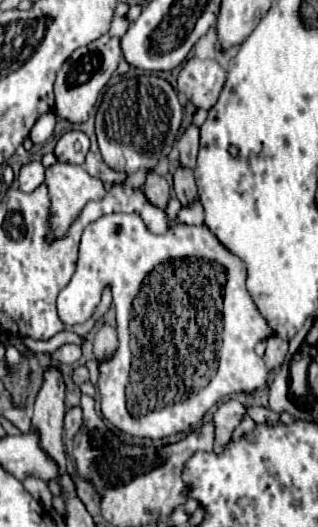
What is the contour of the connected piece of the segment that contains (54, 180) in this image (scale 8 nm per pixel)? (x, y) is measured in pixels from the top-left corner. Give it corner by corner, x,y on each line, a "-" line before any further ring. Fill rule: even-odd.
56,163
46,169
46,185
48,185
48,195
50,195
50,233
48,241
64,239
70,225
76,221
80,211
88,201
102,199
106,189
104,183
98,181
96,177
90,177
86,173
86,167
76,165
76,163

